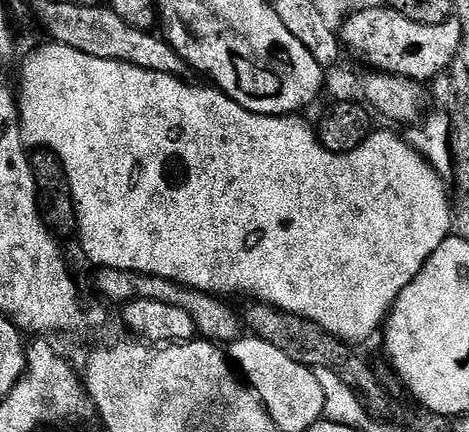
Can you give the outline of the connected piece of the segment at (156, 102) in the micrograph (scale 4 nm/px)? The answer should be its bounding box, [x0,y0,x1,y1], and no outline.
[17,41,452,344]

